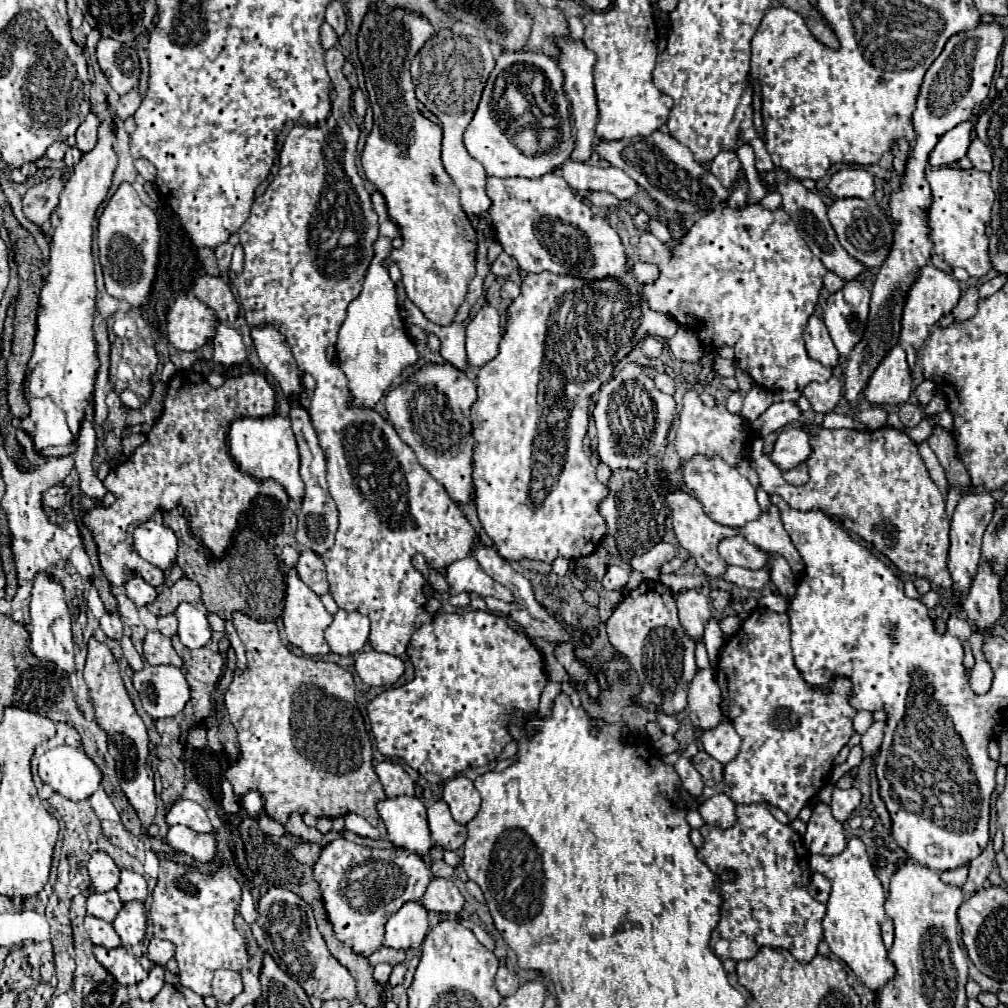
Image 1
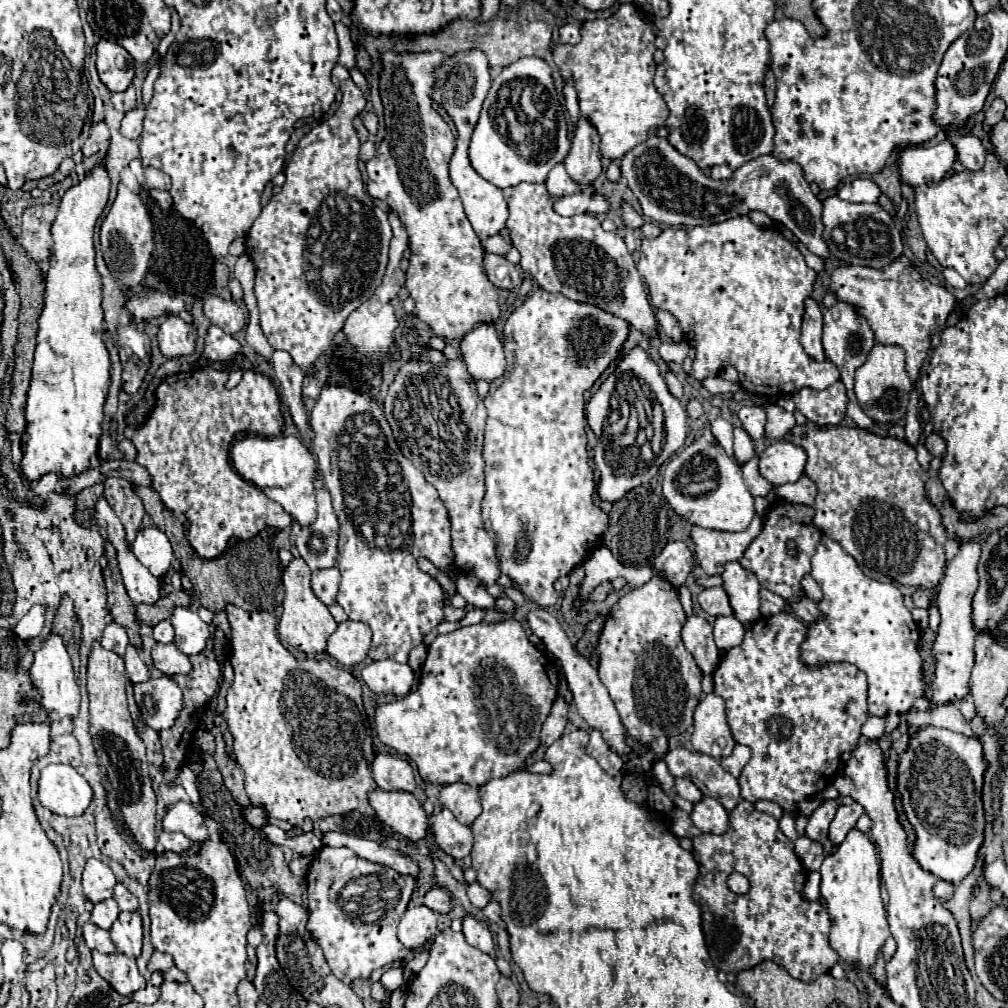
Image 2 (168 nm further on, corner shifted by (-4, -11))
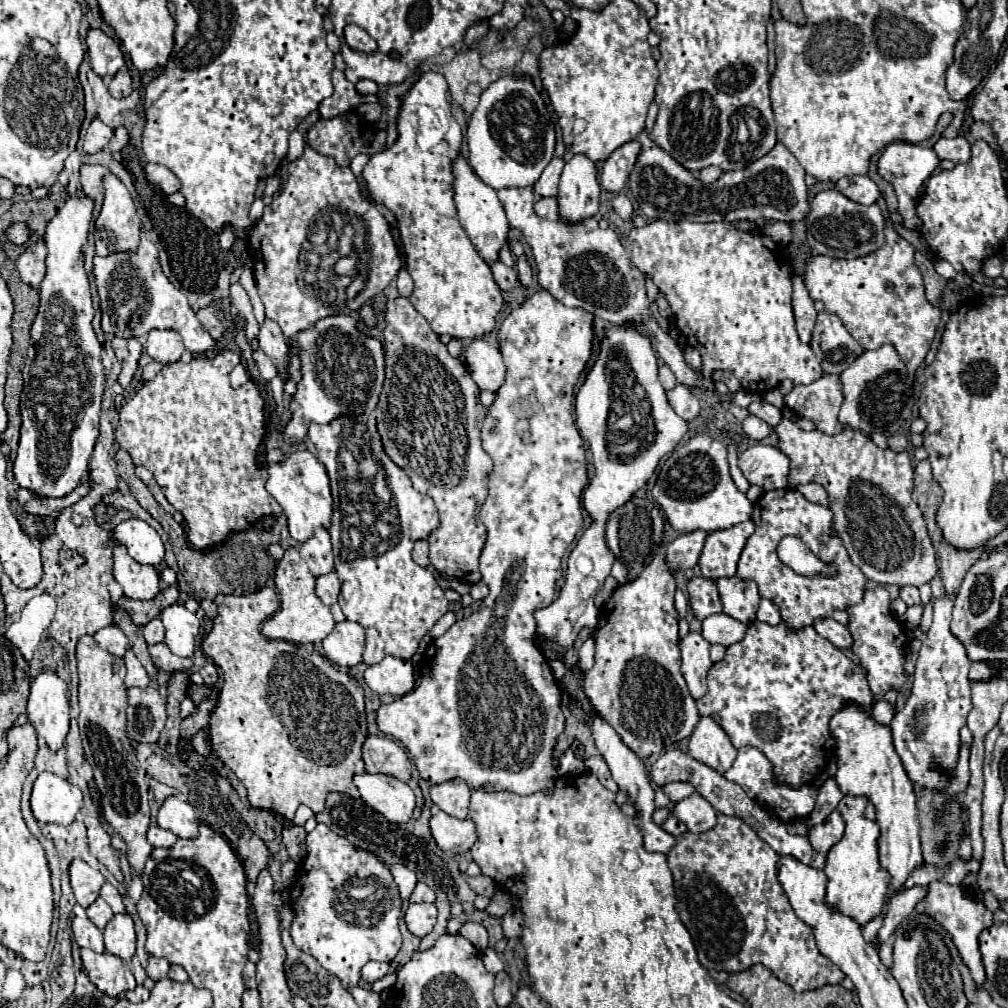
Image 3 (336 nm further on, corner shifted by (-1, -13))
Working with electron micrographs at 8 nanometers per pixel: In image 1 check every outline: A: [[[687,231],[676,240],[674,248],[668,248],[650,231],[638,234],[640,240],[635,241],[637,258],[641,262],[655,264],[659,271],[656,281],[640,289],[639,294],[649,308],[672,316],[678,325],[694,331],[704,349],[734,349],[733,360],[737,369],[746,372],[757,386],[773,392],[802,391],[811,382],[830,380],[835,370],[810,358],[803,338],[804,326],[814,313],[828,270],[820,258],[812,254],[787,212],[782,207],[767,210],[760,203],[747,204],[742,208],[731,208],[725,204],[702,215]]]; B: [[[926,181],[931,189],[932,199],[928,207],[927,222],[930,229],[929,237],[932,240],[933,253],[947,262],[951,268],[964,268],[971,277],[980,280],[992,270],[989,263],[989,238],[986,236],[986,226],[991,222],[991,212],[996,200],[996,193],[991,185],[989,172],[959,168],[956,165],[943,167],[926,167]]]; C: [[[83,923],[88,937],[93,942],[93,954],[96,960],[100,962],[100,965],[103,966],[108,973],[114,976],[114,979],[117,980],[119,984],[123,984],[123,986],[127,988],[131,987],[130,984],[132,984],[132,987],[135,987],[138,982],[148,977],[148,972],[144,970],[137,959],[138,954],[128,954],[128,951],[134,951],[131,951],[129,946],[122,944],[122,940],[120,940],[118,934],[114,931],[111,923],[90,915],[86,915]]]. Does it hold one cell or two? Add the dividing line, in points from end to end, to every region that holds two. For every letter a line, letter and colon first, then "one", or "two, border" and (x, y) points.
A: one
B: one
C: two, border (122, 945), (110, 948), (102, 945), (94, 946)

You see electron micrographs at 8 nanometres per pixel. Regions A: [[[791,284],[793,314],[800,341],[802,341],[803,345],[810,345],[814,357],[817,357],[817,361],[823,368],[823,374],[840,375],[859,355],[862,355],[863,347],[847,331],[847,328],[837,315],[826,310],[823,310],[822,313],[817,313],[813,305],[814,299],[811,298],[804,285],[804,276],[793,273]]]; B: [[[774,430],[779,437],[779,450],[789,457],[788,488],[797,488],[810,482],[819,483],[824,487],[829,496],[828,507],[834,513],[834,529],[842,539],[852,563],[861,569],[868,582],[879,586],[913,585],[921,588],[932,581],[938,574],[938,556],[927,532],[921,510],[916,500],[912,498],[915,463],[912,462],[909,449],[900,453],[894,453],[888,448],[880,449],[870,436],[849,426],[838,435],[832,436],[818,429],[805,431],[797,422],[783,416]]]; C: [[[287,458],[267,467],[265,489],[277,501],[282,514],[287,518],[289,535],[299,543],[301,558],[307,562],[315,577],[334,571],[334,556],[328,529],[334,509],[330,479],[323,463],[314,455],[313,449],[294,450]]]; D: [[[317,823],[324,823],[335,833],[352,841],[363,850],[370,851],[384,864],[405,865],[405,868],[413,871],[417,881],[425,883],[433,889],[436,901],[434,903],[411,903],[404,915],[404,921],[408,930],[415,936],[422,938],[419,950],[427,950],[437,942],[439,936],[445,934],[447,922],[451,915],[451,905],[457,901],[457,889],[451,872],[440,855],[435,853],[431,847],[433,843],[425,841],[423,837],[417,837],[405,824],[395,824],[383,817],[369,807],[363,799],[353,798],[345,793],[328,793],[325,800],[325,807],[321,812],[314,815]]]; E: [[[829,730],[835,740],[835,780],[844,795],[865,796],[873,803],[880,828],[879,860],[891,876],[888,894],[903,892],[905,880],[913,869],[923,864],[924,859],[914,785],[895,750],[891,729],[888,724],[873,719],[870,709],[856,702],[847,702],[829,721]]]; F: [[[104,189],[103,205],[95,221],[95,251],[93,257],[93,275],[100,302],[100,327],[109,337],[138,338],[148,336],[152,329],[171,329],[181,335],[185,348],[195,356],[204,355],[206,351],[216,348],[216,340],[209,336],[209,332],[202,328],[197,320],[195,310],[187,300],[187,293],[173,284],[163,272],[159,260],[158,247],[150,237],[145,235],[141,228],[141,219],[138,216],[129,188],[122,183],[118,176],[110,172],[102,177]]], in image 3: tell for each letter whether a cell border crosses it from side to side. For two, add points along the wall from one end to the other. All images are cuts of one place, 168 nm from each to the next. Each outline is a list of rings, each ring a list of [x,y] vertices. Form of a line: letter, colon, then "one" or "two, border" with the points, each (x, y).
A: two, border (818, 313), (812, 329), (809, 344)
B: one
C: two, border (327, 530), (323, 527), (318, 527), (309, 538), (299, 545)
D: two, border (435, 902), (437, 910), (435, 924), (422, 938)
E: one
F: two, border (140, 227), (139, 240), (134, 249), (116, 250), (104, 256), (96, 254)

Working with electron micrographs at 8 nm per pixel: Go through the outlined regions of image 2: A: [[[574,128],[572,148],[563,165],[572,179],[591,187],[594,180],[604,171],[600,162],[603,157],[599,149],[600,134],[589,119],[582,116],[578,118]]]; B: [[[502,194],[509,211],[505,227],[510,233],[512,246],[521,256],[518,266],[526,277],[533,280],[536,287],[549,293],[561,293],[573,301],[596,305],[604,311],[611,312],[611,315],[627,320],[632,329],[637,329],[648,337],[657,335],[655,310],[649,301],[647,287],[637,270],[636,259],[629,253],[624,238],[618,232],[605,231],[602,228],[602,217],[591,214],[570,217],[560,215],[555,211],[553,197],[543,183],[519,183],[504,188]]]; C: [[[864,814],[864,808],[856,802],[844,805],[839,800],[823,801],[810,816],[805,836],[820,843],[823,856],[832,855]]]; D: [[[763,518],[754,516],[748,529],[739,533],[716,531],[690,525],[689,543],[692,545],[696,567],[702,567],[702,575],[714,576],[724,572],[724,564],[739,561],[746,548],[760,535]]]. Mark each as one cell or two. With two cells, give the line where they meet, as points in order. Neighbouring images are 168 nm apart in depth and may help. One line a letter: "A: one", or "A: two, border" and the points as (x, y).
A: one
B: one
C: two, border (840, 804), (828, 827), (828, 838), (836, 846)
D: one

